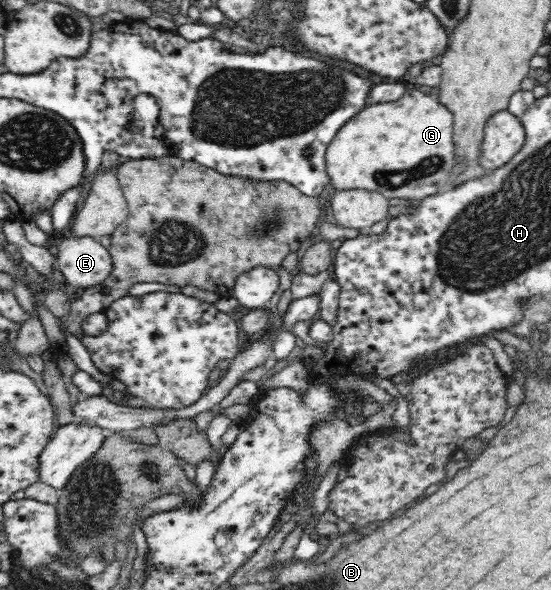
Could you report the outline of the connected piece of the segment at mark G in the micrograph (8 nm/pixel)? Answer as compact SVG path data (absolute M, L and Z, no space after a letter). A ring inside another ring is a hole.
M407 89L403 93L403 97L399 101L391 101L391 103L377 103L373 107L365 106L357 115L354 115L339 131L336 133L333 141L326 150L326 168L331 179L331 184L335 190L363 189L367 191L377 192L384 195L388 200L392 197L395 199L417 199L422 200L424 197L440 194L451 189L451 169L458 163L458 158L455 157L455 145L453 145L453 115L451 111L441 105L435 97L429 97L417 89Z

